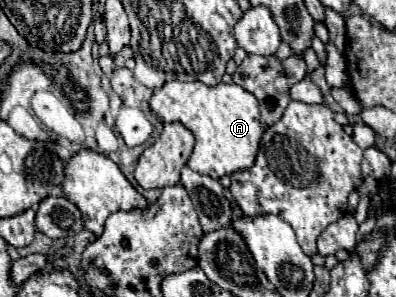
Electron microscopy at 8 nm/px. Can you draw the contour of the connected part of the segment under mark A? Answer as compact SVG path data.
M168 81L162 89L154 91L150 107L162 123L178 121L194 133L196 145L188 161L188 167L192 171L220 179L224 175L252 167L264 125L260 123L258 99L252 93L244 91L240 85L220 83L216 87L208 87L200 81Z

